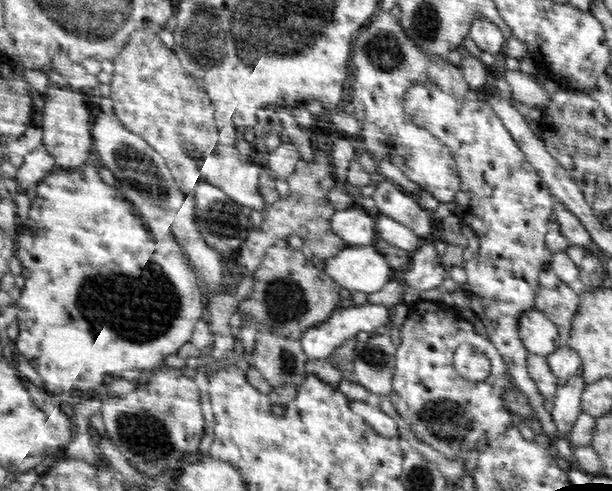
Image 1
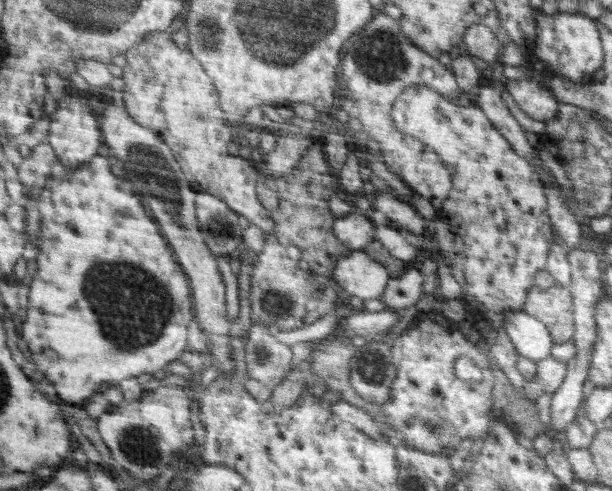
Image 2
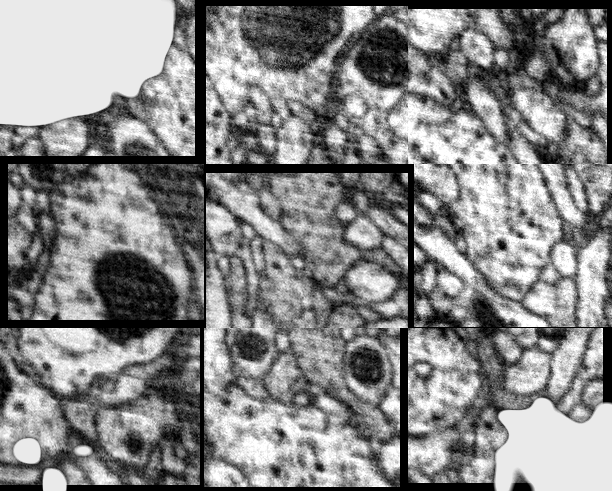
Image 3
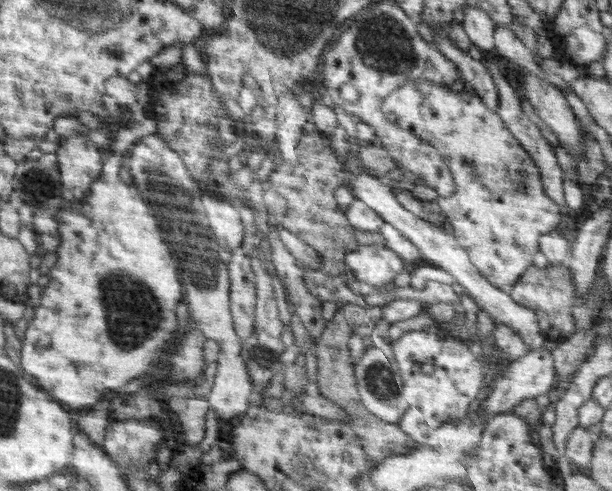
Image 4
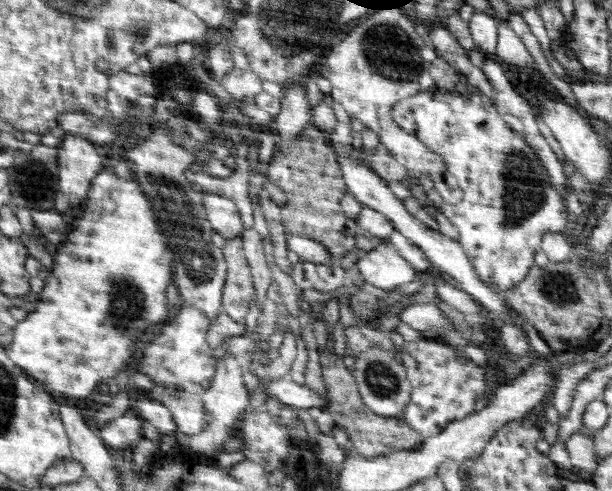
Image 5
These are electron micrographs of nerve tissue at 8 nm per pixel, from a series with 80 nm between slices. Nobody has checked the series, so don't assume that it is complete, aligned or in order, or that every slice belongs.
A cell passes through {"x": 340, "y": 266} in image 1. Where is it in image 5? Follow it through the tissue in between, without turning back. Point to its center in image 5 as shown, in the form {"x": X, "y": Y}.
{"x": 386, "y": 268}

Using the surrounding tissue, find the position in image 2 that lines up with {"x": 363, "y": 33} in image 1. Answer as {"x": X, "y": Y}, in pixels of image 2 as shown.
{"x": 357, "y": 42}

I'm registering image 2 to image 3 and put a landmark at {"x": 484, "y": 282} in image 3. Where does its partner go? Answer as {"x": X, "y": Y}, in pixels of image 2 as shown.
{"x": 479, "y": 283}

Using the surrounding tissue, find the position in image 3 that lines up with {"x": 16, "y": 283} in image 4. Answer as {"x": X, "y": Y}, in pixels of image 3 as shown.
{"x": 20, "y": 269}

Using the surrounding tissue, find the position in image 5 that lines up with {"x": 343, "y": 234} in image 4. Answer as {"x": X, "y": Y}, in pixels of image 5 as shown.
{"x": 347, "y": 241}

